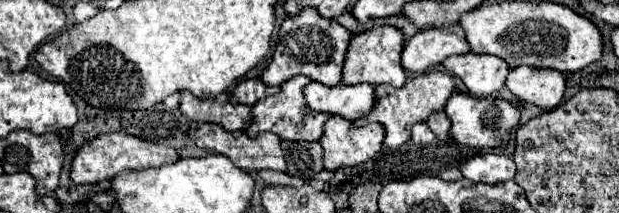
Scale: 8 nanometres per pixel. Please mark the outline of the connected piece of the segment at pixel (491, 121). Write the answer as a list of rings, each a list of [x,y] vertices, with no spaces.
[[[454,92],[444,108],[446,116],[452,120],[452,136],[470,148],[504,148],[510,140],[512,128],[520,124],[520,110],[502,98],[476,98],[470,94]]]

